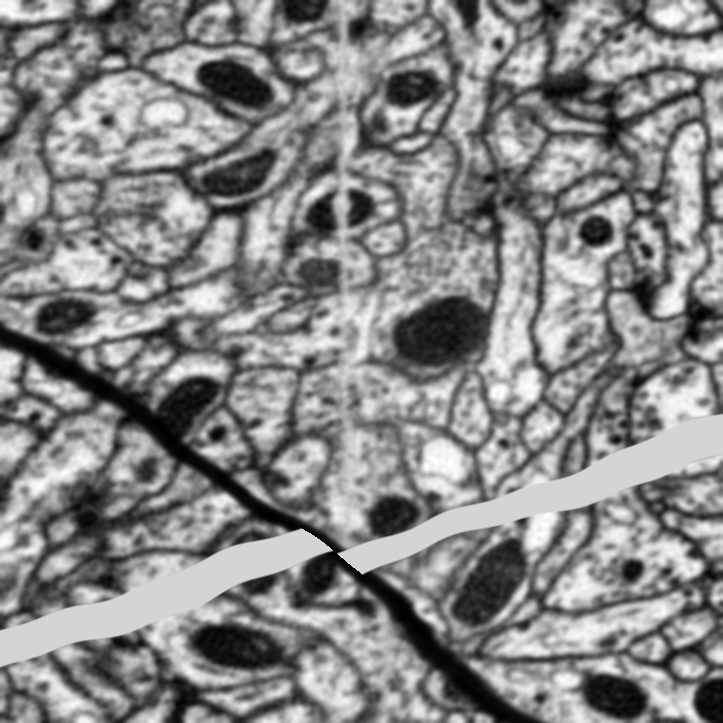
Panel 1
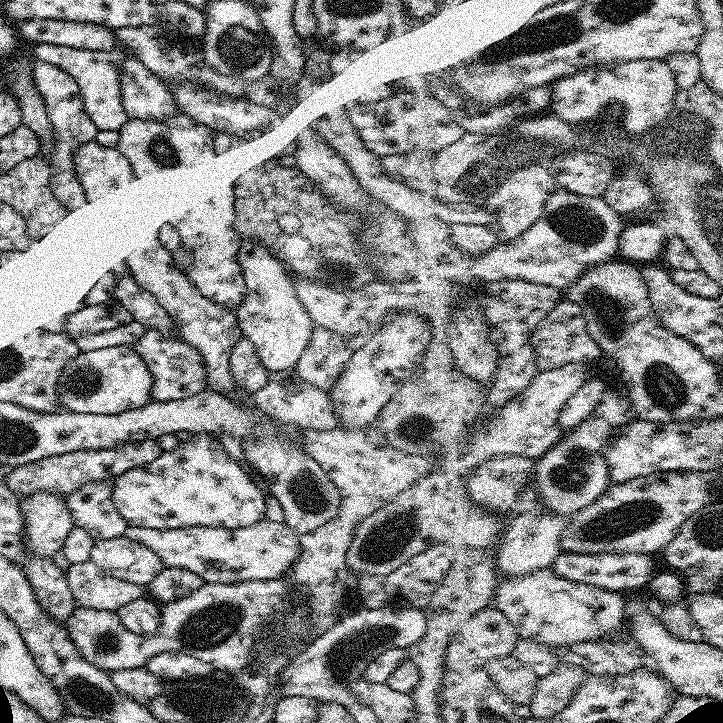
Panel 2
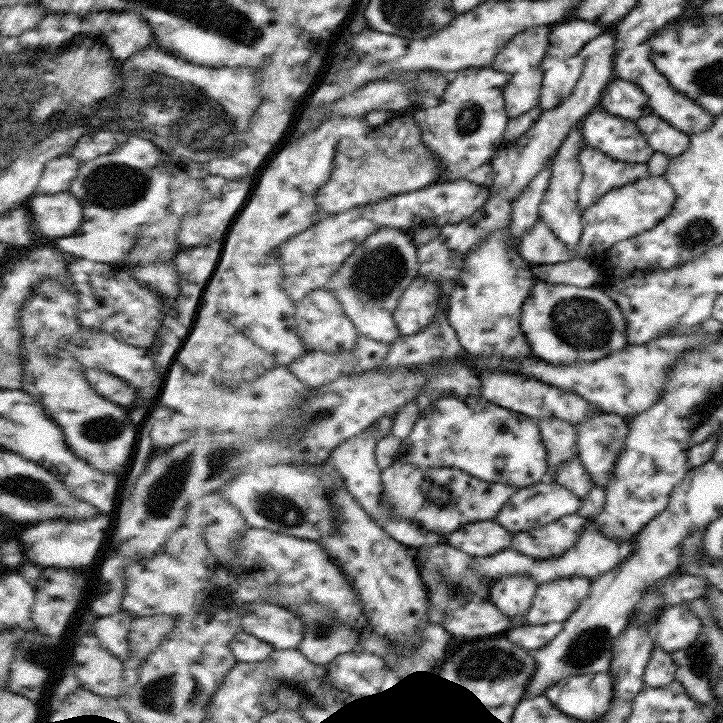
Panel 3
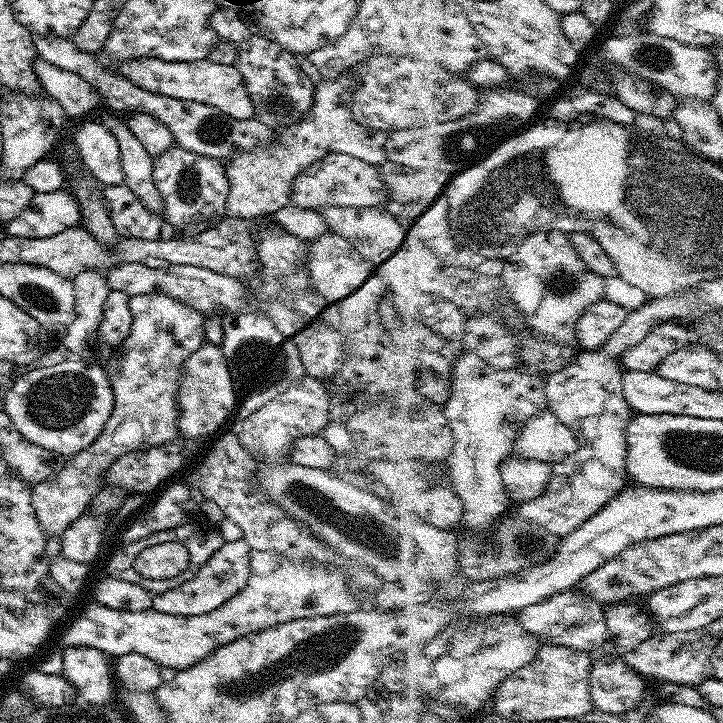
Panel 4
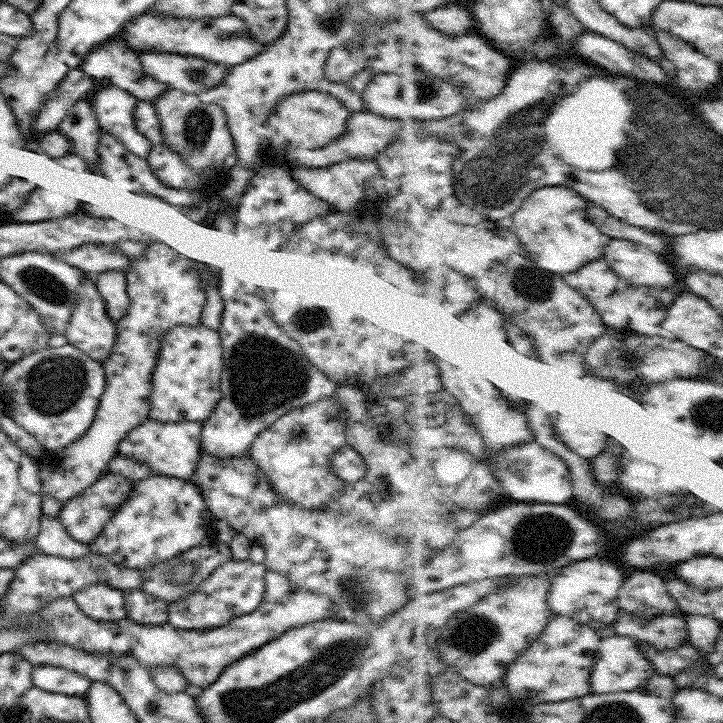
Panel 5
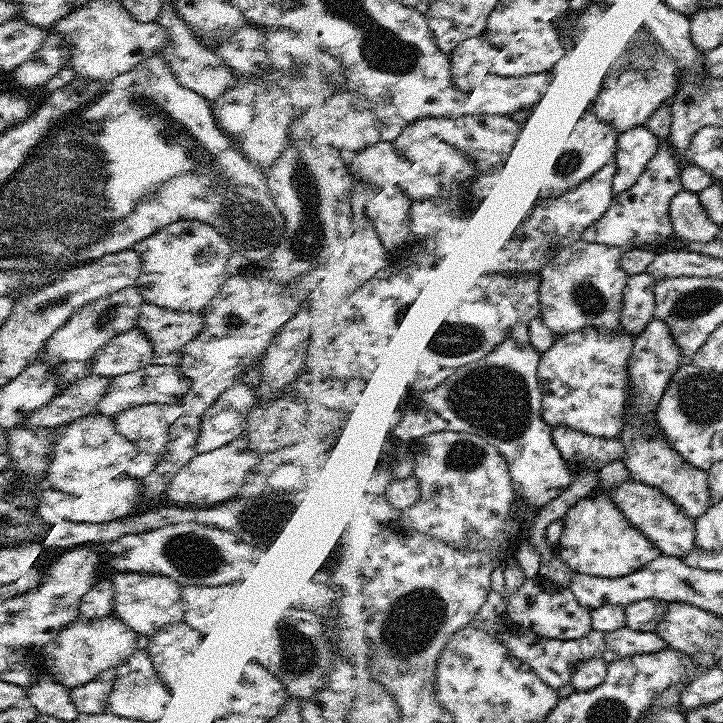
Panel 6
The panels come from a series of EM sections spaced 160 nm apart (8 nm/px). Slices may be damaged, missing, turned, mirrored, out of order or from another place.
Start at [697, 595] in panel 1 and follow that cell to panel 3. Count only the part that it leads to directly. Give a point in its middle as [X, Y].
[402, 483]

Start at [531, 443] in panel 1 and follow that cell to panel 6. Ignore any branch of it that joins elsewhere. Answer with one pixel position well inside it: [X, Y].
[582, 376]

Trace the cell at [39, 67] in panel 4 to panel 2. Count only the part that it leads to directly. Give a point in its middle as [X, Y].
[71, 34]

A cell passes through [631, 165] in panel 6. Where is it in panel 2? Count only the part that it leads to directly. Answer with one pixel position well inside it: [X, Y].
[64, 105]

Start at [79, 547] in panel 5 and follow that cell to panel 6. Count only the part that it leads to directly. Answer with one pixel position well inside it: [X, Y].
[714, 529]

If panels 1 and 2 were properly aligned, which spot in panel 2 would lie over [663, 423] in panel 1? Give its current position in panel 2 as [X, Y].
[134, 398]

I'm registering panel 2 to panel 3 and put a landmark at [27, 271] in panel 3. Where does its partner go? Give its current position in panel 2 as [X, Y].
[641, 299]

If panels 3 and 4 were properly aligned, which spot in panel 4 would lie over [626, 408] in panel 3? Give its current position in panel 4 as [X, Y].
[13, 480]

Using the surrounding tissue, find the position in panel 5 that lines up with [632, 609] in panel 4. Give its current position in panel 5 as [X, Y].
[646, 596]

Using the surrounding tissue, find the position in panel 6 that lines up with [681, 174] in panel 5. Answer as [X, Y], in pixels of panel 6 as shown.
[50, 215]

